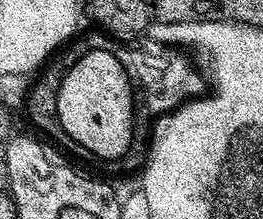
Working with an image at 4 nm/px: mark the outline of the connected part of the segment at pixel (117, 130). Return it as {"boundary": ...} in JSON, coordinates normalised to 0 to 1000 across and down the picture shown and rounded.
{"boundary":[[[365,219],[354,237],[297,260],[289,297],[259,333],[240,333],[209,438],[217,530],[247,580],[251,612],[308,680],[319,671],[350,712],[384,712],[399,740],[479,708],[510,658],[502,653],[506,370],[494,361],[475,279],[460,260],[456,274],[433,242],[407,237],[395,219]]]}

